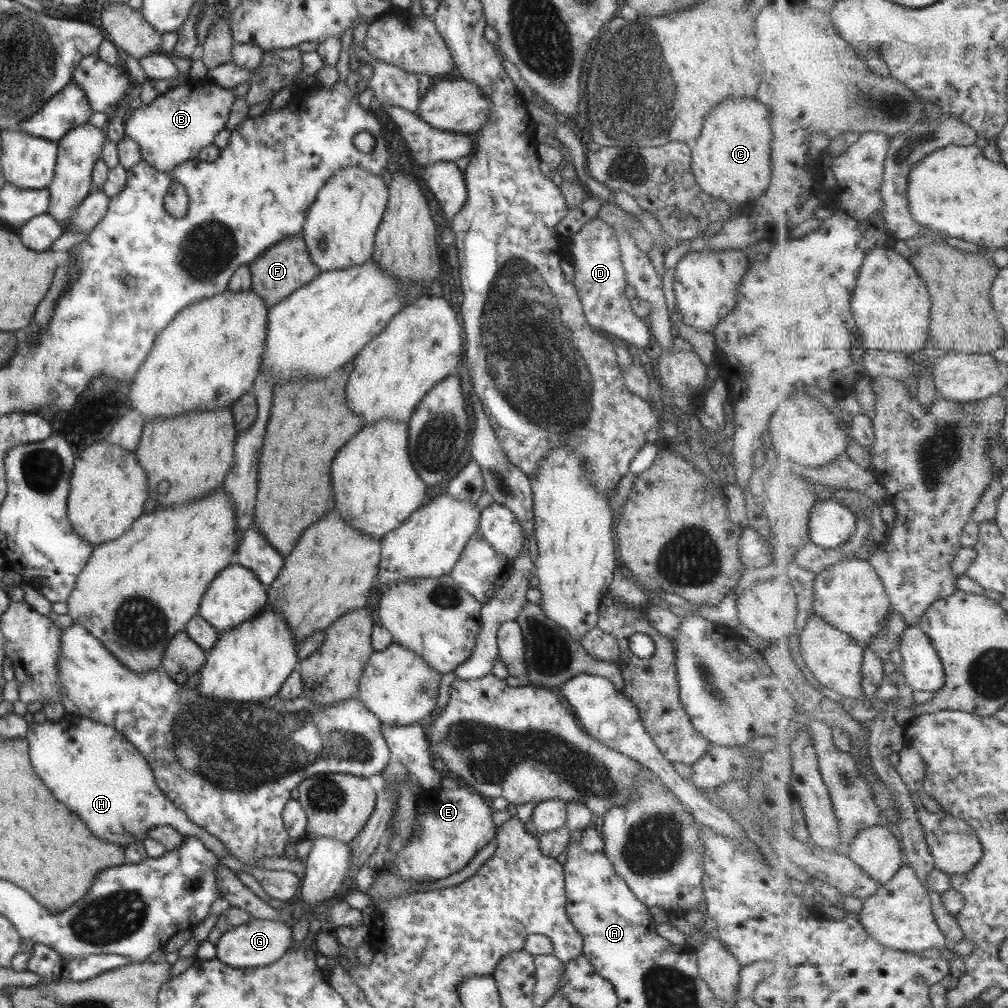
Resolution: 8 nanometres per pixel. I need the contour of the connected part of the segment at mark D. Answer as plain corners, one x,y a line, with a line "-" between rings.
595,217
568,240
565,251
571,255
570,265
574,272
570,282
579,295
587,324
594,330
601,329
617,336
637,349
644,349
649,342
650,330
645,319
639,319
631,312
629,300
625,298
627,284
620,262
619,244
612,228

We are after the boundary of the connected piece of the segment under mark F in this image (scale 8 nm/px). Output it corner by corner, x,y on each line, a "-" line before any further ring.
301,234
279,240
261,256
251,261
248,269
251,275
250,290
259,295
260,300
269,309
320,274
320,270
307,255
307,248

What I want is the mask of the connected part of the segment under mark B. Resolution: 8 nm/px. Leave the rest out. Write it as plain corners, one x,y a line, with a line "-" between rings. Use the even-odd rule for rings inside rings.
193,77
172,89
167,87
164,93
158,94
155,100
146,105
134,104
123,119
123,135
139,146
140,160
155,170
171,172
182,162
190,158
197,158
202,148
213,143
215,134
225,128
234,98
231,89
215,86
209,78

